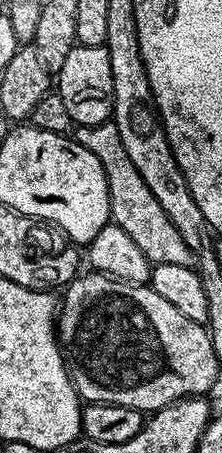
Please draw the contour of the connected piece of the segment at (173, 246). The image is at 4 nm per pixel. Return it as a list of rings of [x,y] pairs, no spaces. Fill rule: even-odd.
[[[114,121],[88,127],[76,126],[73,137],[81,145],[85,145],[85,149],[89,149],[89,153],[93,153],[97,161],[101,161],[101,169],[105,169],[105,181],[109,185],[111,223],[129,233],[129,238],[139,246],[141,253],[145,253],[145,257],[152,265],[172,263],[192,266],[191,251],[185,245],[181,233],[177,233],[173,221],[169,221],[169,217],[165,215],[165,209],[157,205],[157,197],[153,197],[145,181],[141,181],[141,173],[137,173],[133,161],[129,161],[129,153],[125,153],[125,145],[121,145],[121,133],[117,133]]]

